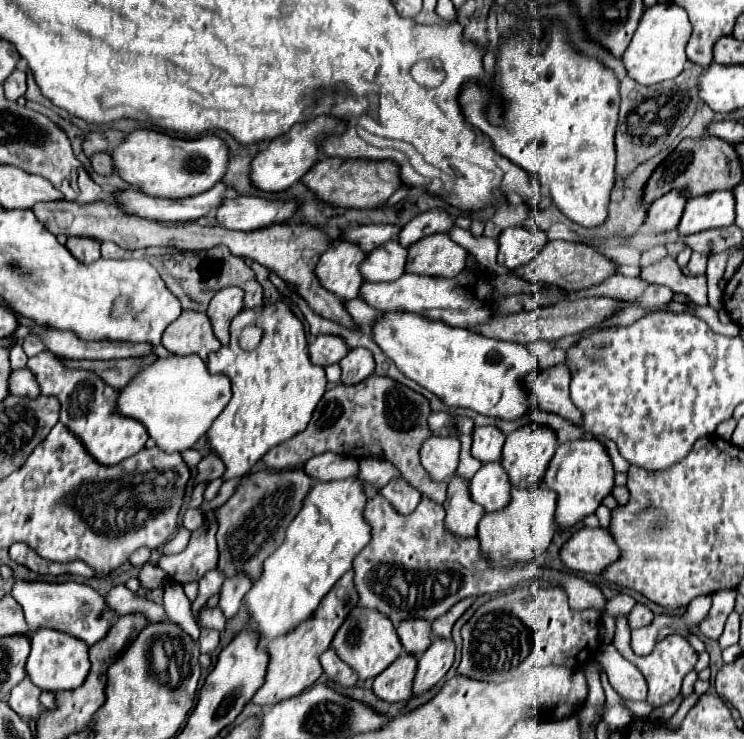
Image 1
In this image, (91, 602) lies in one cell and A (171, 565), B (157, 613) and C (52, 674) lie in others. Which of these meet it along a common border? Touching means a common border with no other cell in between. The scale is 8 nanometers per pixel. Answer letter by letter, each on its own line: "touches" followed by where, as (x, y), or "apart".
A: apart
B: touches (109, 607)
C: touches (64, 632)

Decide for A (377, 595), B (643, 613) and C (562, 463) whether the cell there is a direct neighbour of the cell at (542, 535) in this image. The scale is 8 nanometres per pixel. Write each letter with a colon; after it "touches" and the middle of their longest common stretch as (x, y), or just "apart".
A: touches (492, 561)
B: apart
C: touches (557, 501)

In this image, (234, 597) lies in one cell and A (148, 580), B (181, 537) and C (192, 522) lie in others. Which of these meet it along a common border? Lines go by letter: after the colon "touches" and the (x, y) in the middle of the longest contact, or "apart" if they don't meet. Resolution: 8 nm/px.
A: apart
B: apart
C: apart

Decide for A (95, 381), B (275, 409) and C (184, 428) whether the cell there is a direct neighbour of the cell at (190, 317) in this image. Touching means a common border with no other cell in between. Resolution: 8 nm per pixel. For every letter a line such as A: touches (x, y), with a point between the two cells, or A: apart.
A: apart
B: touches (213, 351)
C: touches (192, 353)

